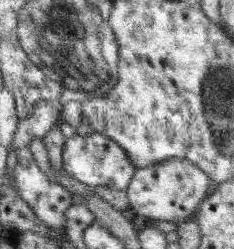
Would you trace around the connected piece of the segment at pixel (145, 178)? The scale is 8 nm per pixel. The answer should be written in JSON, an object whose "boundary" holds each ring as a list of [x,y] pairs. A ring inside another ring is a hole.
{"boundary":[[[172,159],[157,165],[136,168],[128,183],[126,194],[129,208],[152,220],[166,220],[177,225],[193,220],[200,203],[211,193],[214,183],[203,170],[190,161]]]}

